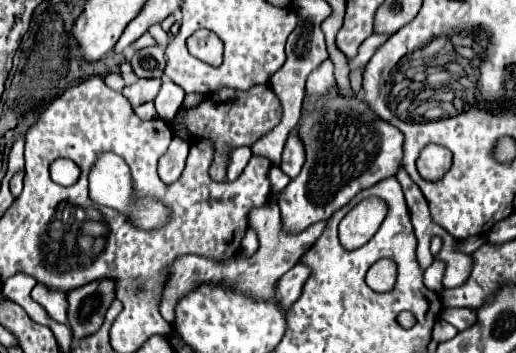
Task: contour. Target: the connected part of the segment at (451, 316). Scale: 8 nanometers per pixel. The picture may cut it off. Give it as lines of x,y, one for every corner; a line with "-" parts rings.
446,308
442,312
442,318
450,322
458,332
470,328
476,322
476,310
470,308

